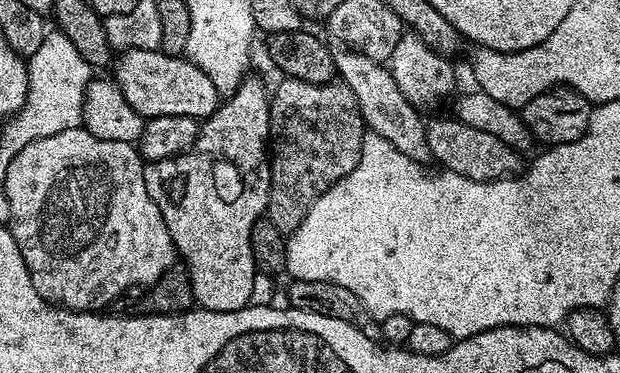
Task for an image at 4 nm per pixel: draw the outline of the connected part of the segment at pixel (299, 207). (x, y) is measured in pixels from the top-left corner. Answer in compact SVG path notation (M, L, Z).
M286 76L280 79L269 94L271 191L265 217L277 224L283 235L290 236L301 220L305 220L315 201L357 168L363 137L369 131L363 124L357 96L353 96L342 80L309 84Z

